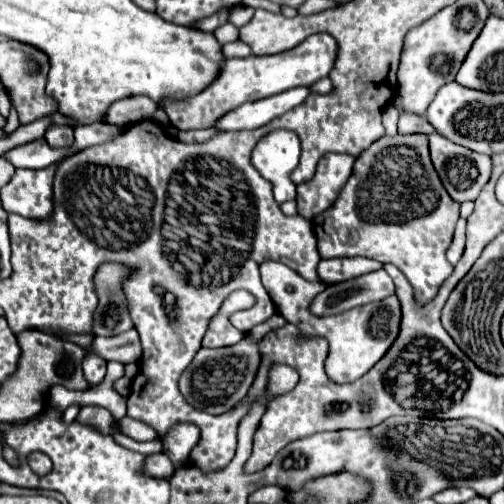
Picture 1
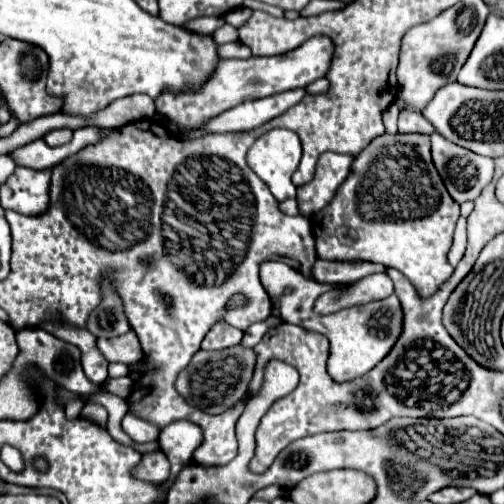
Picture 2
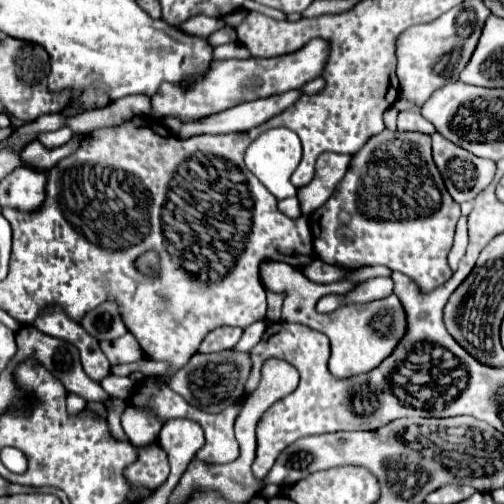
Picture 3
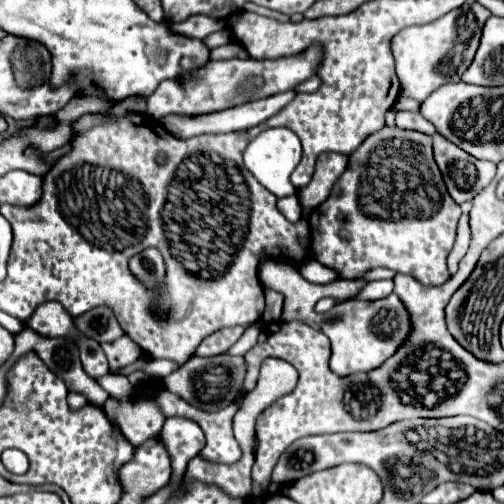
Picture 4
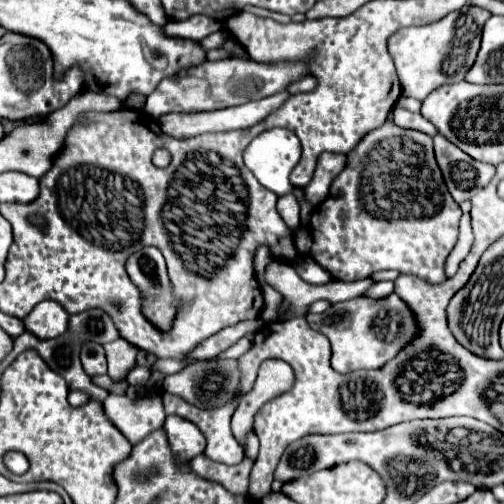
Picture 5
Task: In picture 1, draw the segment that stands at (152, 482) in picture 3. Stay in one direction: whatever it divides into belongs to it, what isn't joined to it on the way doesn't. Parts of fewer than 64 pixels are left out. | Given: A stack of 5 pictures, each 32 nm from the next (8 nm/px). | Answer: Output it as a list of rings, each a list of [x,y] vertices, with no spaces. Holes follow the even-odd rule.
[[[164,452],[152,454],[152,456],[146,456],[146,472],[150,472],[152,476],[170,478],[174,472],[174,464],[170,462],[170,458]]]

